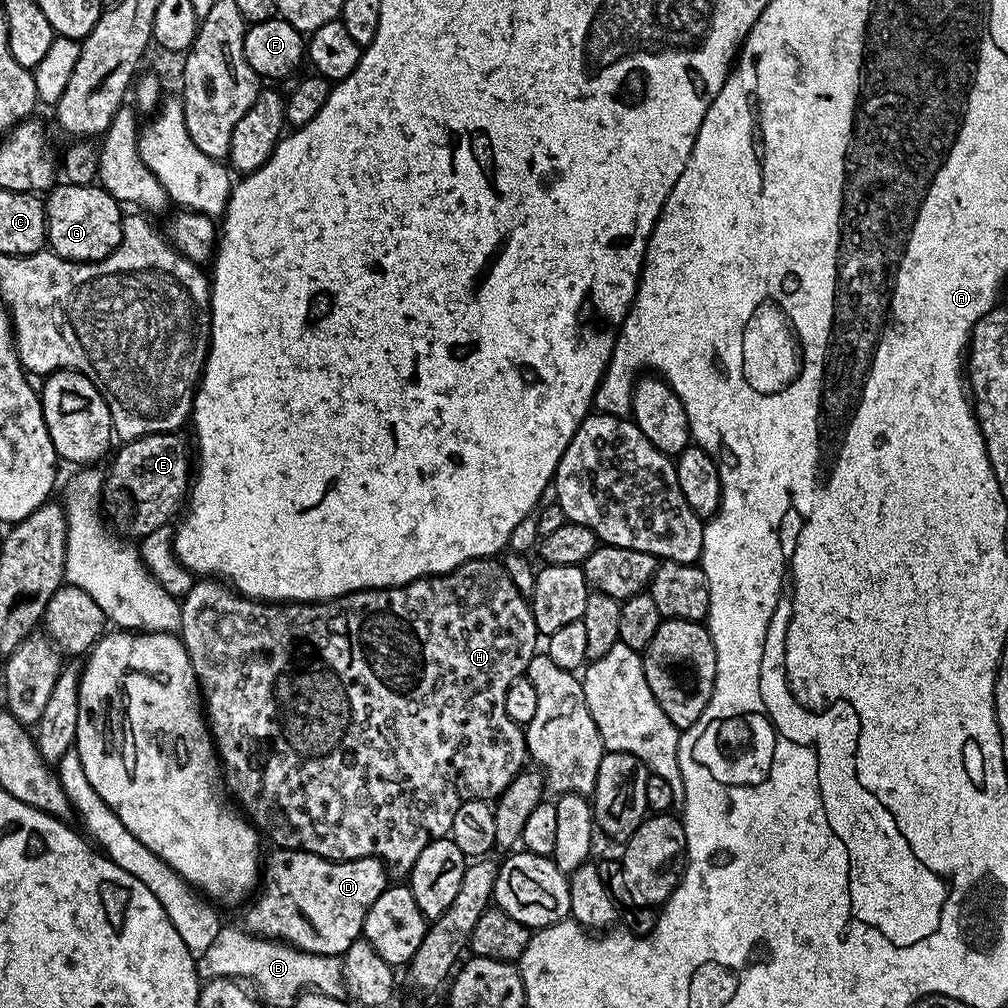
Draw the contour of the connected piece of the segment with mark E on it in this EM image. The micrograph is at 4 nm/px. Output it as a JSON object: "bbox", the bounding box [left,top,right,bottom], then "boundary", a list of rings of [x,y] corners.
{"bbox":[102,432,194,538],"boundary":[[[155,432],[121,443],[121,448],[115,449],[116,457],[106,468],[102,508],[121,537],[143,538],[154,534],[154,530],[169,523],[176,511],[181,511],[194,479],[194,452],[189,437],[187,440],[180,435],[184,434]]]}

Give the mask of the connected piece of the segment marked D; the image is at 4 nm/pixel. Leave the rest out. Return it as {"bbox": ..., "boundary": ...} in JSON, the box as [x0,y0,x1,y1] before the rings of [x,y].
{"bbox":[243,848,389,956],"boundary":[[[276,848],[269,856],[267,853],[263,861],[262,883],[258,888],[260,897],[247,905],[249,908],[244,912],[243,927],[269,940],[283,940],[285,944],[292,944],[303,952],[340,956],[354,941],[361,939],[370,906],[374,906],[377,898],[389,887],[387,875],[384,861],[374,856],[357,860],[327,860],[309,852],[298,852],[295,848]]]}

